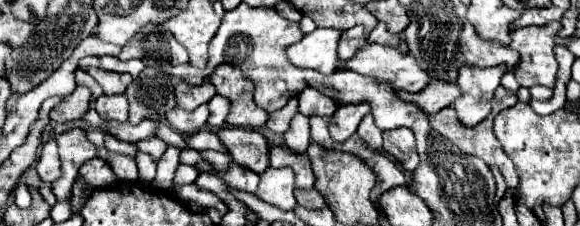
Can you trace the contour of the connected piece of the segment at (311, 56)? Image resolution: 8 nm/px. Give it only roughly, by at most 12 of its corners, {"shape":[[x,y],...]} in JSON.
{"shape":[[315,29],[287,49],[297,67],[329,75],[341,29]]}

